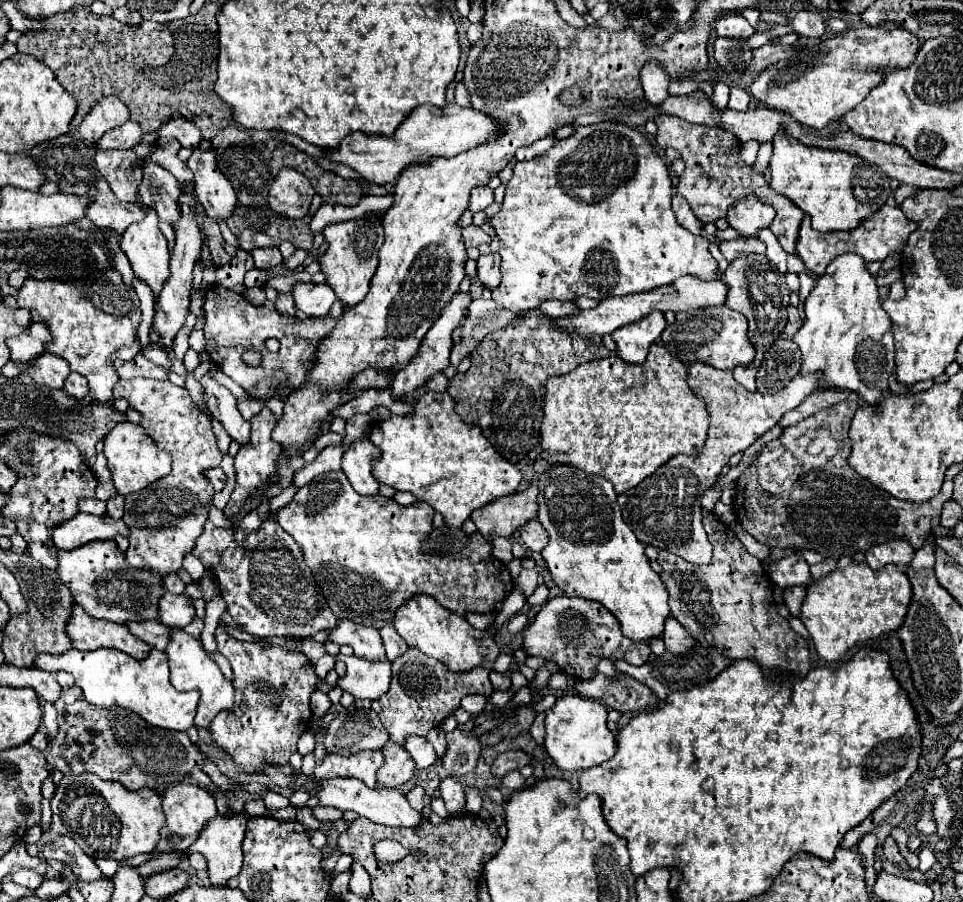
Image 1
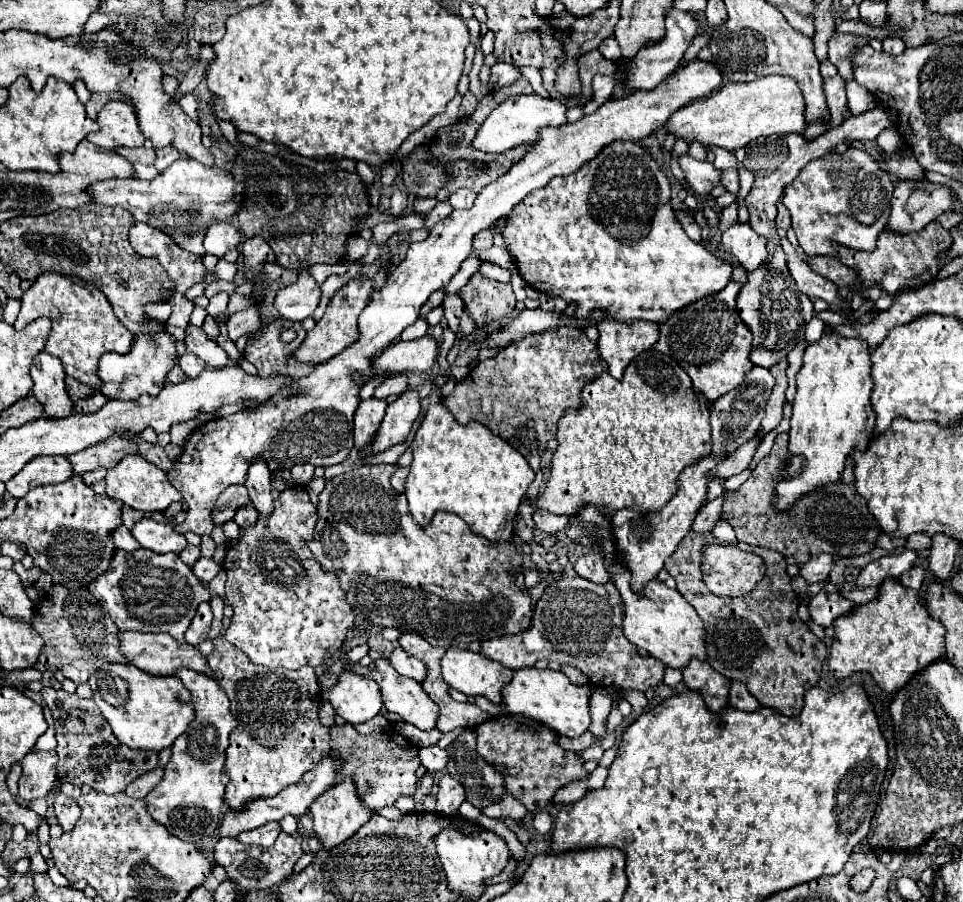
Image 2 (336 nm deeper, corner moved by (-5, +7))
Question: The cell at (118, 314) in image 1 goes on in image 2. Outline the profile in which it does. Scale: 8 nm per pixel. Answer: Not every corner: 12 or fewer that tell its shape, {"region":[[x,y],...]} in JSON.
{"region":[[40,274],[14,328],[52,318],[46,352],[94,386],[106,352],[134,336],[108,298],[76,276]]}

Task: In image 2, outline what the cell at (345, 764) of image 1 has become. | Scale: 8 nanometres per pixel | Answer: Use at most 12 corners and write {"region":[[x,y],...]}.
{"region":[[350,778],[310,806],[324,850],[348,840],[372,816]]}

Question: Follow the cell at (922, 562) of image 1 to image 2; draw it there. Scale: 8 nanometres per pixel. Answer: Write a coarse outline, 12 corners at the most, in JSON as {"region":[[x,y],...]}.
{"region":[[914,566],[898,582],[912,590],[920,590],[924,568]]}

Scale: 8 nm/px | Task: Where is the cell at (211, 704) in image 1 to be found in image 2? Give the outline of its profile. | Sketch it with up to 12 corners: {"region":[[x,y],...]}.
{"region":[[176,676],[196,718],[176,738],[148,814],[180,840],[220,826],[228,736],[216,680]]}

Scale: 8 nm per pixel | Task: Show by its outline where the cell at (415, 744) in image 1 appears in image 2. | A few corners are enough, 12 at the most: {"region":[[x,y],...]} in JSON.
{"region":[[438,746],[420,748],[428,772],[446,768],[448,754]]}

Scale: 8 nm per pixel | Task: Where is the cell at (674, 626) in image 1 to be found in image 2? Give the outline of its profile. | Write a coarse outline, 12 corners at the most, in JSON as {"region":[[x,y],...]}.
{"region":[[690,660],[684,684],[714,714],[730,706],[730,682],[708,662]]}

